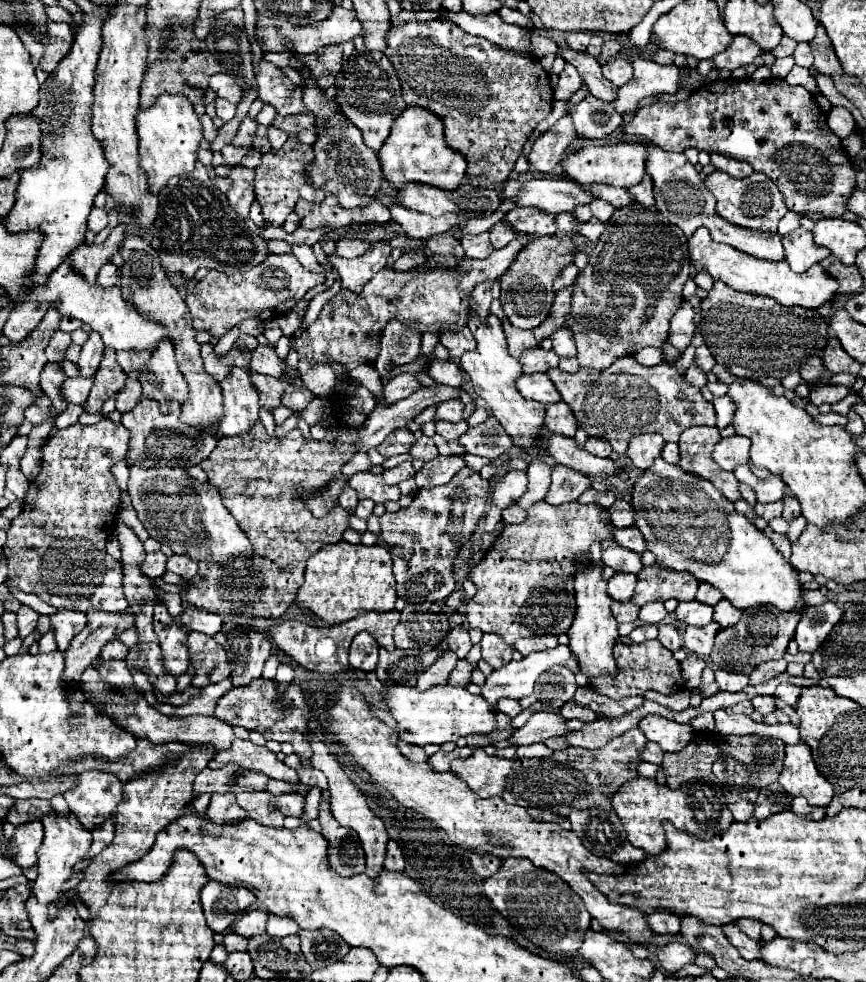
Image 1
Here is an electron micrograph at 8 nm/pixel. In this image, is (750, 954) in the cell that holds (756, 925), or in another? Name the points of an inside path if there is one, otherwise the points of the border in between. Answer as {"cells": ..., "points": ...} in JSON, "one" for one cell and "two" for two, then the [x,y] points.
{"cells":"two","points":[[735,923],[737,924],[737,929],[740,929],[744,934],[746,934],[746,936],[749,936],[752,940],[755,940],[756,942],[760,942]]}

